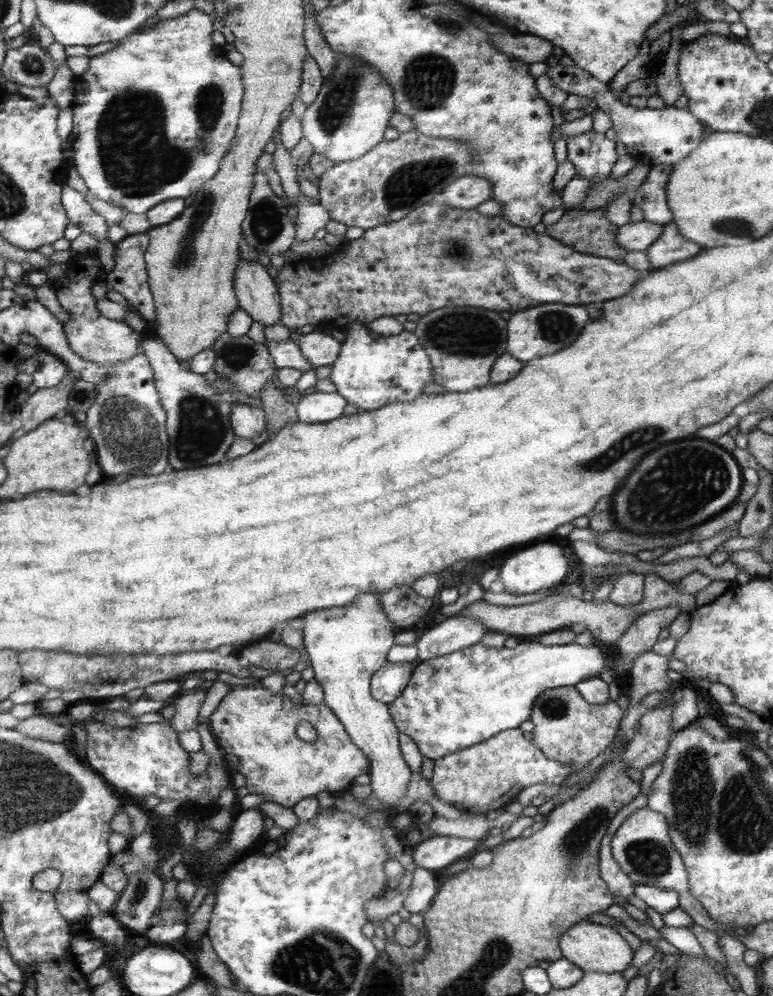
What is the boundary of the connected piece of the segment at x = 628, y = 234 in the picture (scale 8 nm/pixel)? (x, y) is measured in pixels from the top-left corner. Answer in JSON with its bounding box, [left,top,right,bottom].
[616,222,664,251]

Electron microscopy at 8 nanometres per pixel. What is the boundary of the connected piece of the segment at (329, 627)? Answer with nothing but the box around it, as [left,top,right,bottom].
[301,592,411,814]

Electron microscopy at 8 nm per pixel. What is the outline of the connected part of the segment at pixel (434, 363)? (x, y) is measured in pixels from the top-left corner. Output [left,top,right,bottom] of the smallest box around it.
[412,305,507,393]

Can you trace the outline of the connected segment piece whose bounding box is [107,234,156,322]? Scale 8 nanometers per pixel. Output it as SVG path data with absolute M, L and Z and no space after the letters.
M137 234L131 235L123 243L115 245L115 267L107 276L107 287L123 294L132 305L132 310L147 322L156 322L156 311L151 288L148 284L147 263L144 261L144 252L148 248L144 238Z

